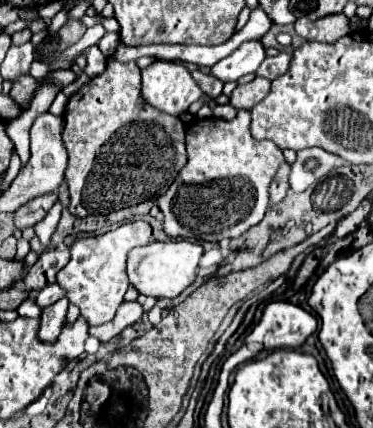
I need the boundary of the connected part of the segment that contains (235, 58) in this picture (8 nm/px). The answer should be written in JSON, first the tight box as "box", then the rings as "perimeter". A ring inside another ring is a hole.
{"box":[211,40,265,82],"perimeter":[[[259,40],[241,44],[233,54],[211,66],[211,76],[221,82],[237,82],[241,76],[255,72],[265,58],[265,48]]]}

